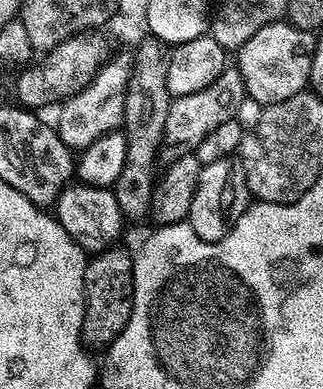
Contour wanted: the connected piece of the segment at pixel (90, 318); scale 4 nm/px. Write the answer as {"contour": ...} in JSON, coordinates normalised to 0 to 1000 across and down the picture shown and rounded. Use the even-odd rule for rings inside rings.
{"contour":[[[353,625],[310,645],[291,648],[263,676],[263,823],[257,866],[279,889],[334,889],[362,869],[375,843],[399,825],[412,787],[412,676],[409,648]],[[279,877],[279,879],[276,879]]]}

